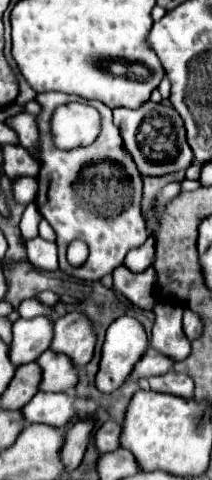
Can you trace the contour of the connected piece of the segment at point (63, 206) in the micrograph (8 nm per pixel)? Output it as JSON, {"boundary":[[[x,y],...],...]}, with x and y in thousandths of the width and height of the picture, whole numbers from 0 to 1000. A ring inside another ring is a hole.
{"boundary":[[[179,194],[170,210],[198,219],[198,235],[179,240],[189,265],[189,360],[179,360],[179,410],[170,427],[198,452],[245,469],[274,498],[274,540],[283,560],[330,577],[396,585],[472,585],[491,573],[519,573],[547,556],[575,552],[594,527],[632,515],[660,515],[698,498],[689,460],[660,435],[670,419],[670,365],[642,352],[613,319],[594,315],[557,269],[528,256],[528,231],[481,210],[396,210],[368,198],[321,194]],[[321,210],[425,215],[481,235],[481,277],[425,306],[377,306],[340,315],[292,315],[255,306],[245,277],[226,256],[264,223]],[[387,498],[425,515],[425,535],[387,556],[340,556],[311,540],[311,515],[349,502]]]}

